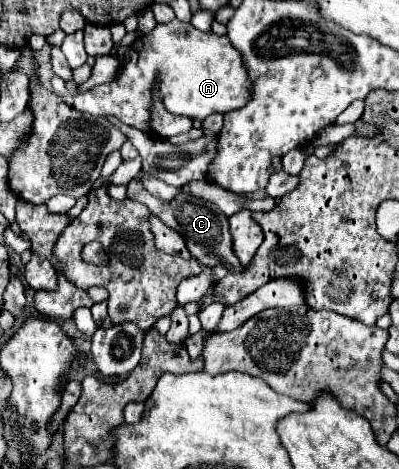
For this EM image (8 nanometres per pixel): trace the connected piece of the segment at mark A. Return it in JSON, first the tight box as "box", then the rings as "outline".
{"box":[73,20,253,132],"outline":[[[173,20],[169,24],[157,24],[153,32],[147,36],[139,36],[133,42],[131,48],[131,60],[121,68],[121,76],[117,80],[111,80],[107,84],[95,86],[89,92],[83,92],[75,96],[73,108],[79,112],[89,112],[95,116],[117,116],[127,126],[137,126],[139,130],[147,132],[147,116],[151,106],[153,90],[157,90],[165,102],[165,108],[171,114],[187,116],[191,120],[205,120],[209,114],[225,114],[231,110],[237,110],[251,100],[251,88],[253,82],[249,80],[243,56],[235,52],[231,40],[227,36],[217,36],[213,32],[201,32],[193,28],[191,24],[183,24],[179,20]]]}

